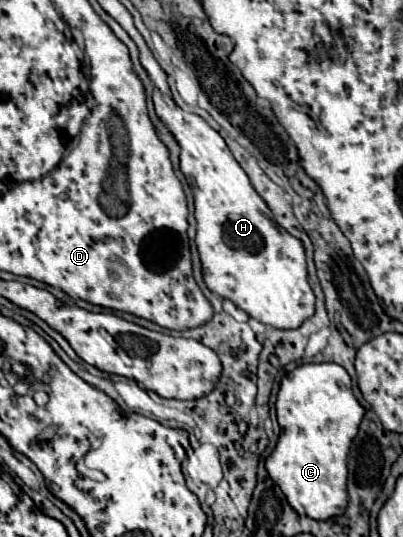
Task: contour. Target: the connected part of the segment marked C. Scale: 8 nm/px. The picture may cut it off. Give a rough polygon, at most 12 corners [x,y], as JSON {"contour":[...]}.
{"contour":[[348,372],[282,378],[266,460],[290,506],[344,514],[346,460],[364,408]]}

